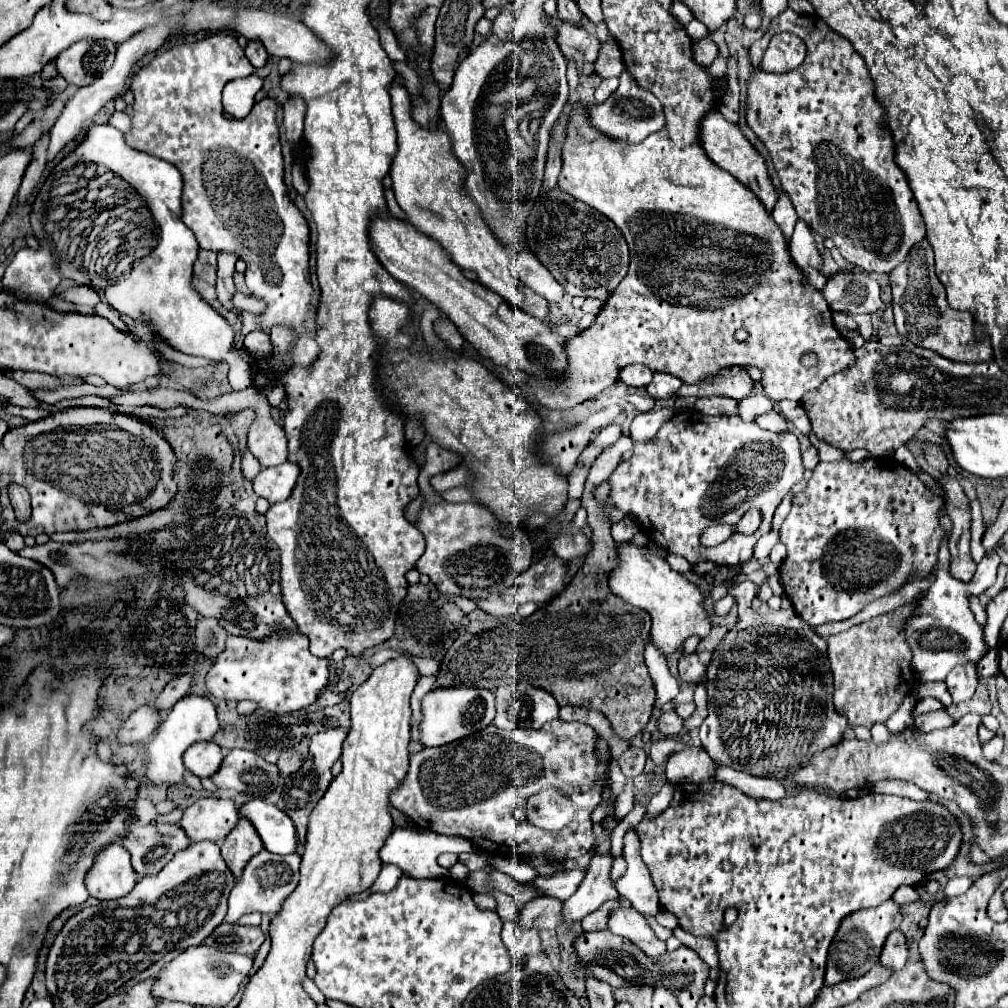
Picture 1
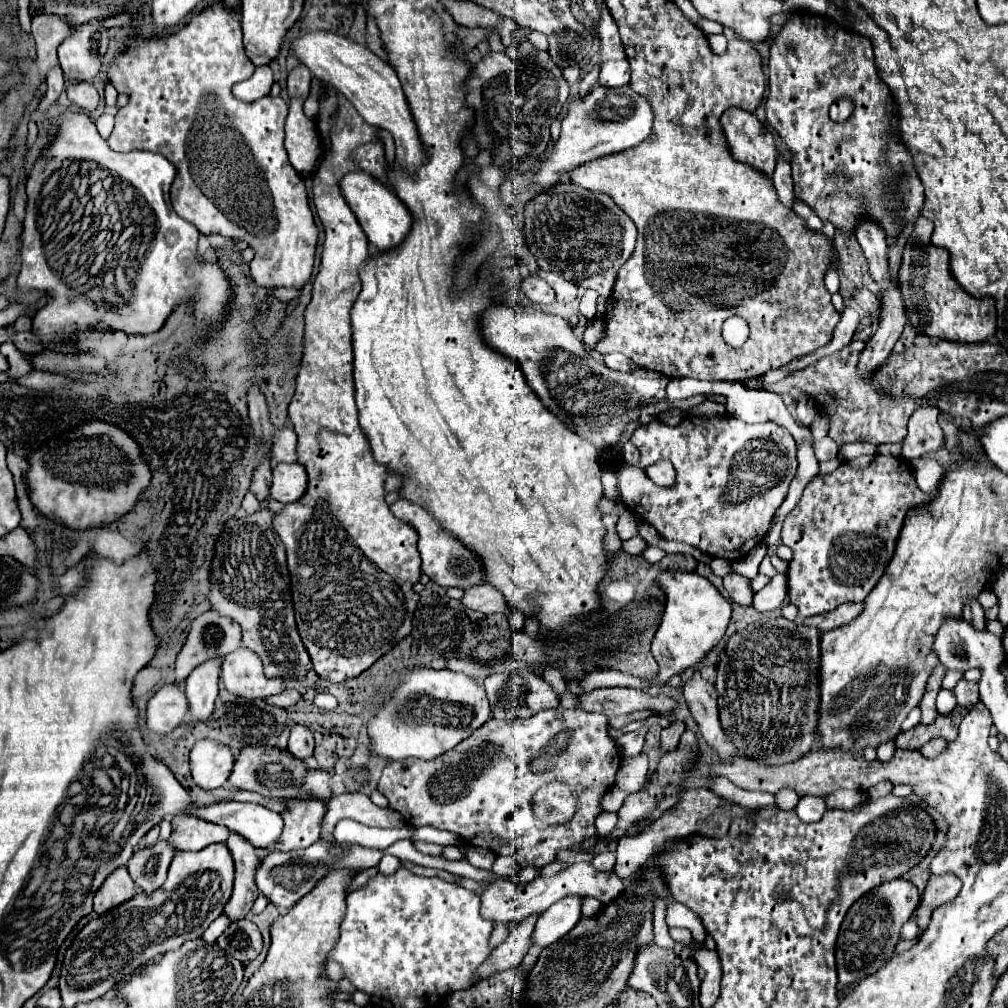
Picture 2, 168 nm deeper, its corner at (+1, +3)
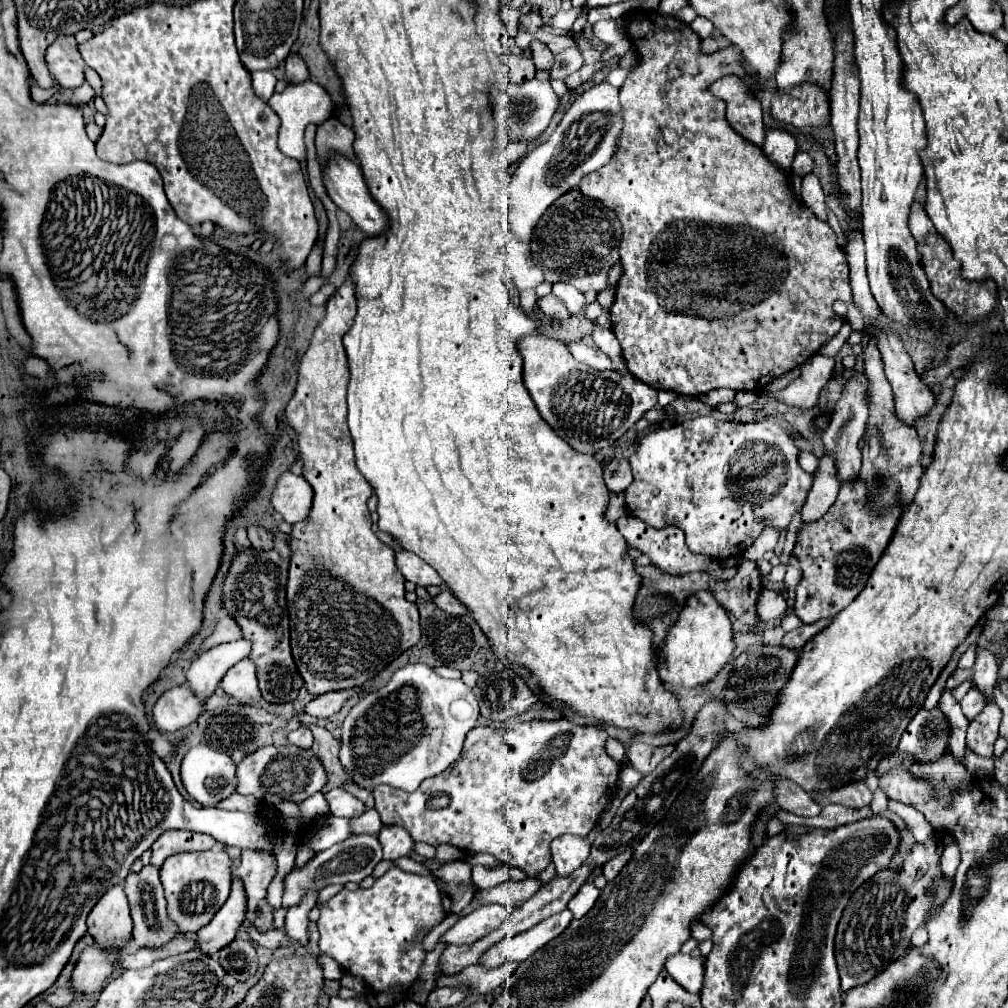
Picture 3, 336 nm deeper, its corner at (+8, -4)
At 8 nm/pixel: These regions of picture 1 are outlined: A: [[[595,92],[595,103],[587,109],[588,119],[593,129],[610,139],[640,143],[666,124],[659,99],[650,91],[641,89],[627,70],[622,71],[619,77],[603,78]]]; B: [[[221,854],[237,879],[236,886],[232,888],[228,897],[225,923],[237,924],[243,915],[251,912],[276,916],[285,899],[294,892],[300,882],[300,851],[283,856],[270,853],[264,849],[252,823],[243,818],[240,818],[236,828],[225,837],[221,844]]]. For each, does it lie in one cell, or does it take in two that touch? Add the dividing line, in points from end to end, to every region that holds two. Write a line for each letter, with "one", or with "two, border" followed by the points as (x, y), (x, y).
A: two, border (619, 77), (618, 86), (615, 90), (602, 102), (595, 103)
B: two, border (264, 849), (260, 850), (243, 867), (237, 879)

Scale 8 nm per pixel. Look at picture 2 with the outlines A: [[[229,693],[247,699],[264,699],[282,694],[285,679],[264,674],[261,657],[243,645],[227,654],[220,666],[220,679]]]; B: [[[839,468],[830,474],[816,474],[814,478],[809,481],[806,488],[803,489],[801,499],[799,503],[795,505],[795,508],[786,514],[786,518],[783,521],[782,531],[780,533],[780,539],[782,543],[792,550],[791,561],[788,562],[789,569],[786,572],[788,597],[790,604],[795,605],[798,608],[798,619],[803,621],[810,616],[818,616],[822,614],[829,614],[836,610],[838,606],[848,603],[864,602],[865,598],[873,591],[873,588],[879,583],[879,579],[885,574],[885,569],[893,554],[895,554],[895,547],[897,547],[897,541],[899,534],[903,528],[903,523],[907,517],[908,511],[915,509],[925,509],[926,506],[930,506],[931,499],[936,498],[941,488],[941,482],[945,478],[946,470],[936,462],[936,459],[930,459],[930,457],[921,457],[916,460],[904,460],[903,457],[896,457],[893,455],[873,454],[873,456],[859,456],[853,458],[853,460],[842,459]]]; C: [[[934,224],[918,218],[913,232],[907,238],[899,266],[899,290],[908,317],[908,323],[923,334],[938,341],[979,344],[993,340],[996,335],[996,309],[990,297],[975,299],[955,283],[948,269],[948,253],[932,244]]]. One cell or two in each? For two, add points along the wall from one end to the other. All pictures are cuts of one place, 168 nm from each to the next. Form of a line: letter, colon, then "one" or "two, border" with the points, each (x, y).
A: one
B: two, border (909, 461), (908, 463), (916, 483), (932, 498)
C: one

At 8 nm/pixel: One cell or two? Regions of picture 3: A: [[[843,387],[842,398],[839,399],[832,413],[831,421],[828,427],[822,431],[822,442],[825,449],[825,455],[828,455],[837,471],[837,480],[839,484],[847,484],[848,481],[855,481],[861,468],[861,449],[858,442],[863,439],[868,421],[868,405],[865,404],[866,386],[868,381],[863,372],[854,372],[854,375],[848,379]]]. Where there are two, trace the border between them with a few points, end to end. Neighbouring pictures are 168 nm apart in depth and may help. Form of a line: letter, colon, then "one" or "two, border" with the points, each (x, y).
A: one

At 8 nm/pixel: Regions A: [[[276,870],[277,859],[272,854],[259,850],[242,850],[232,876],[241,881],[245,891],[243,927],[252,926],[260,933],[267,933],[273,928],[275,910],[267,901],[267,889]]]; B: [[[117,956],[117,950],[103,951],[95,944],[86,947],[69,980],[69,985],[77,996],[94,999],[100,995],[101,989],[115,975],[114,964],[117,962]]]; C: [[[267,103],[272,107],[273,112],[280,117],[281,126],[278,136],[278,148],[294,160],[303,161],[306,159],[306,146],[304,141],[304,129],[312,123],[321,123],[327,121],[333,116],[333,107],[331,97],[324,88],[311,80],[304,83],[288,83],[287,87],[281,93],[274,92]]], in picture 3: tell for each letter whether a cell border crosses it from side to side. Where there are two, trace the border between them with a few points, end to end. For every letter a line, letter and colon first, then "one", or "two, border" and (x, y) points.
A: one
B: one
C: one

